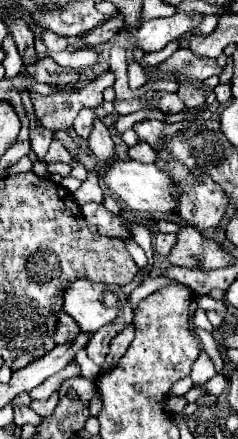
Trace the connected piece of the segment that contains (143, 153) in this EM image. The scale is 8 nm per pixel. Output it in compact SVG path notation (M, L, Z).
M138 142L136 146L132 146L128 154L130 154L130 158L134 158L138 162L154 162L158 158L158 154L152 148L148 148L146 142Z

